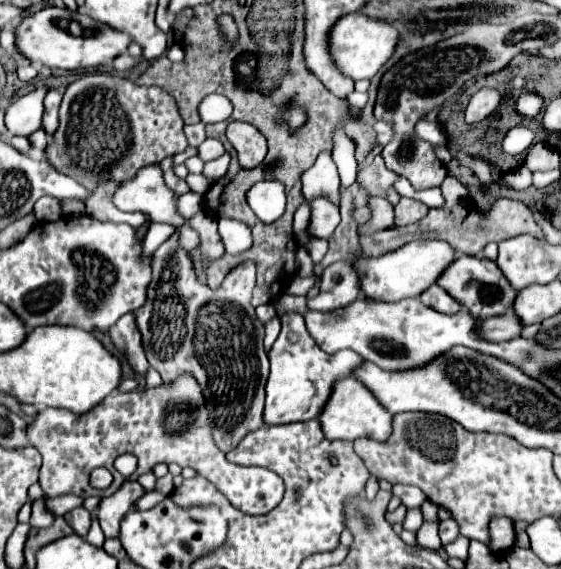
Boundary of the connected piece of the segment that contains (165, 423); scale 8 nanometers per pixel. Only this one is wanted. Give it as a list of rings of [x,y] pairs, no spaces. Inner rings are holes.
[[[185,375],[179,377],[171,387],[155,387],[131,393],[113,391],[113,395],[103,399],[99,407],[83,415],[75,415],[67,409],[43,409],[35,417],[33,425],[27,427],[27,437],[43,457],[39,485],[45,491],[45,497],[109,497],[125,481],[125,477],[113,467],[115,457],[133,453],[139,459],[139,467],[131,479],[151,471],[151,467],[157,463],[177,463],[181,467],[199,471],[199,475],[217,485],[219,491],[239,511],[249,515],[269,513],[283,499],[283,479],[263,467],[241,467],[225,461],[225,453],[221,453],[211,441],[209,421],[201,415],[203,405],[205,399],[199,385],[193,377]],[[95,467],[105,467],[113,475],[113,483],[103,491],[97,491],[89,485],[89,473]]]

